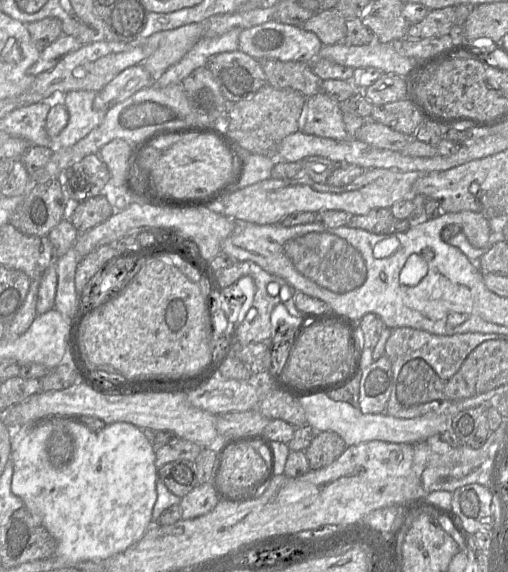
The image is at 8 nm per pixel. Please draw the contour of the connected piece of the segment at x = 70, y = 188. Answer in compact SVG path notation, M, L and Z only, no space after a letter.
M96 154L85 156L75 163L62 177L65 201L63 219L71 221L75 208L83 201L105 194L109 189L110 171Z

